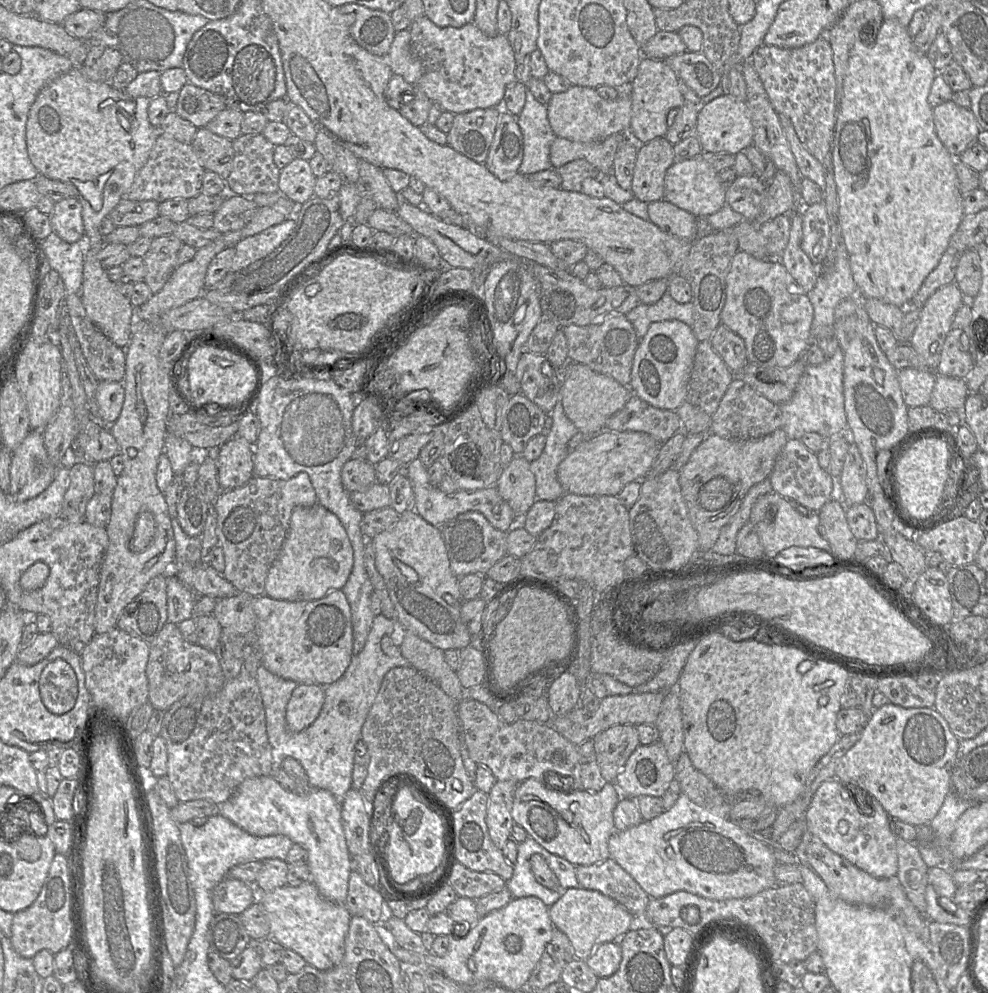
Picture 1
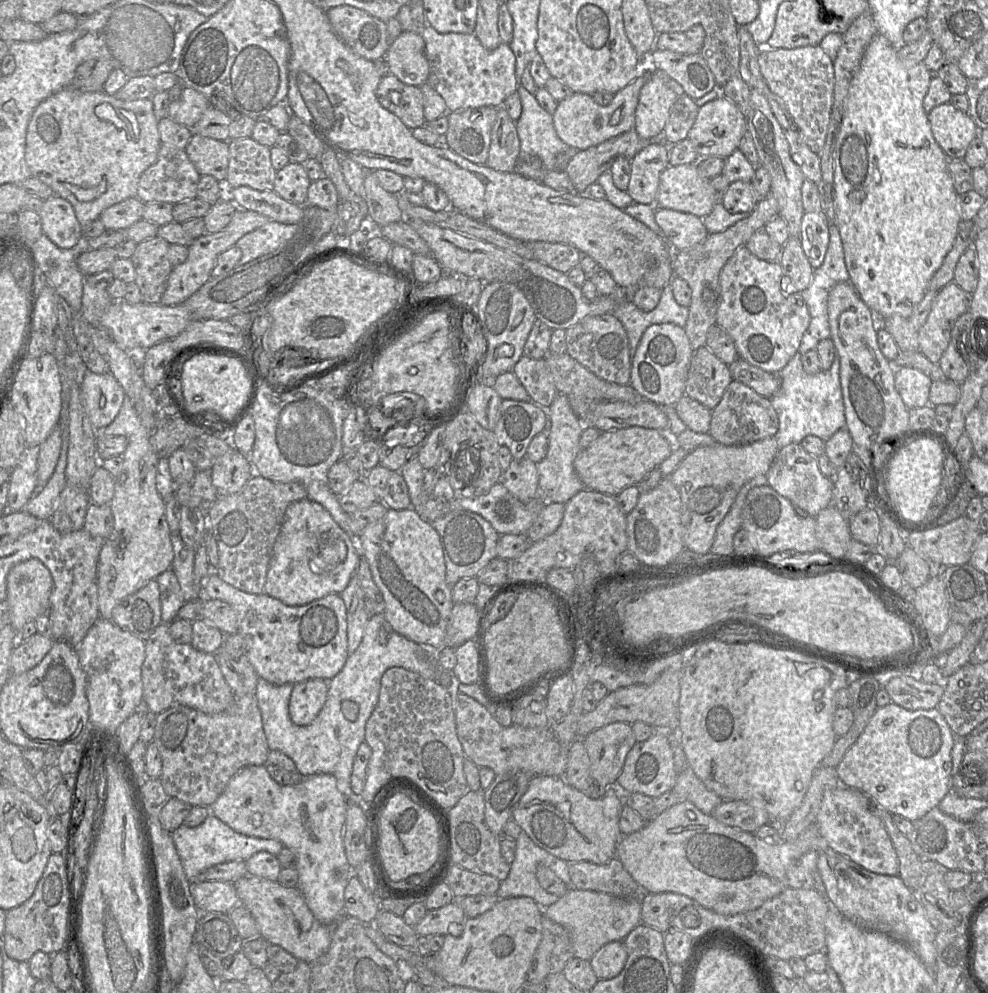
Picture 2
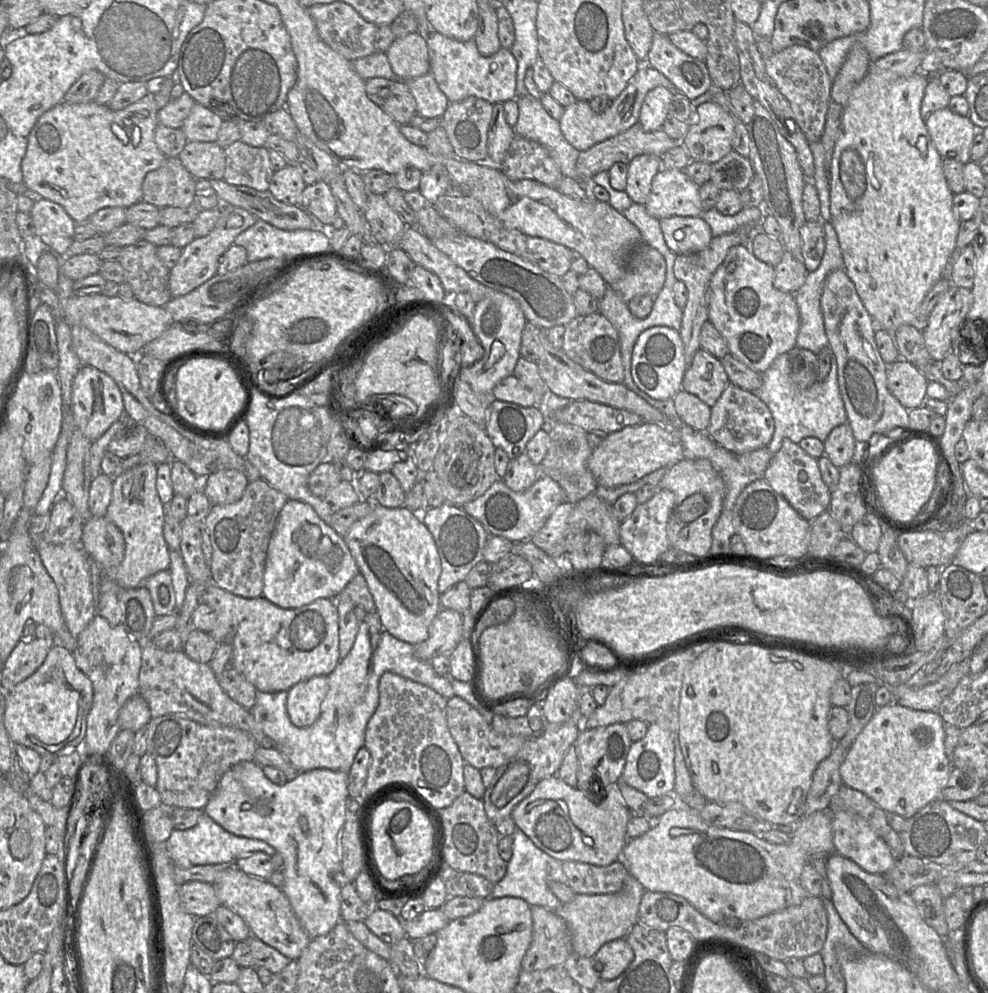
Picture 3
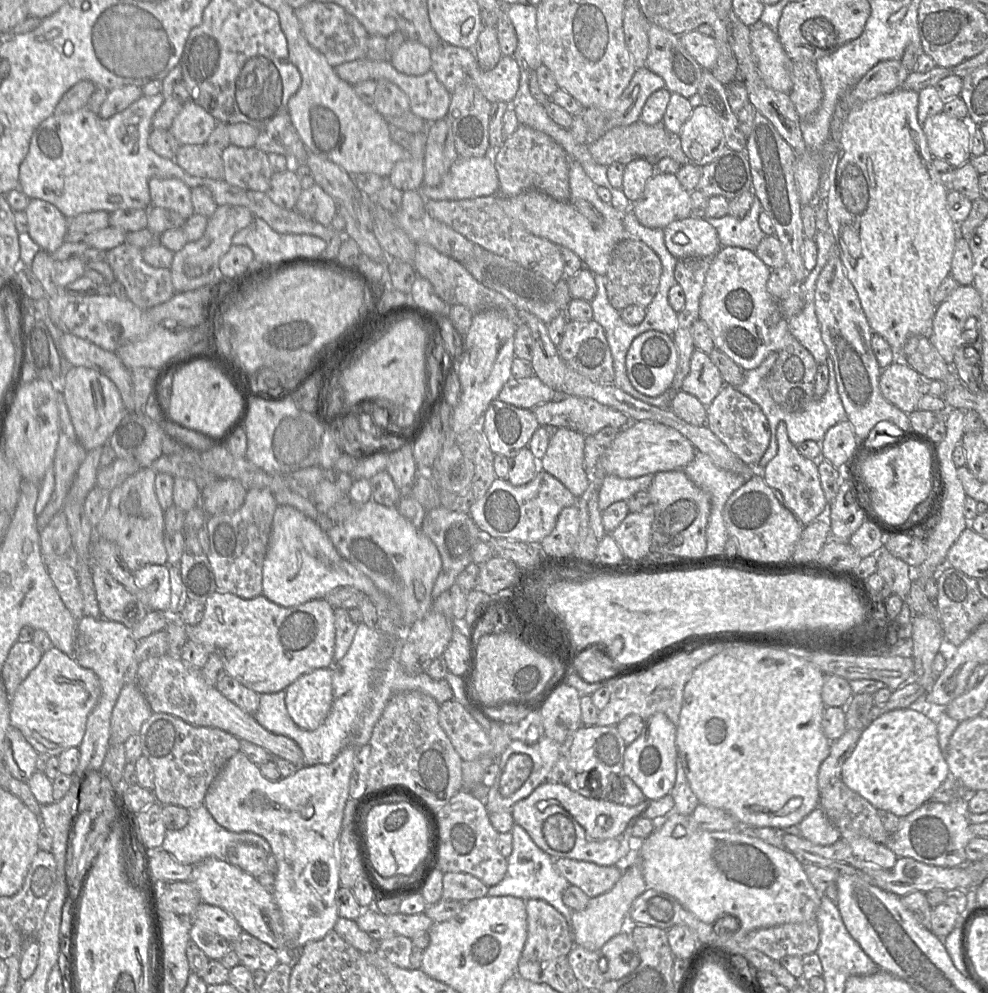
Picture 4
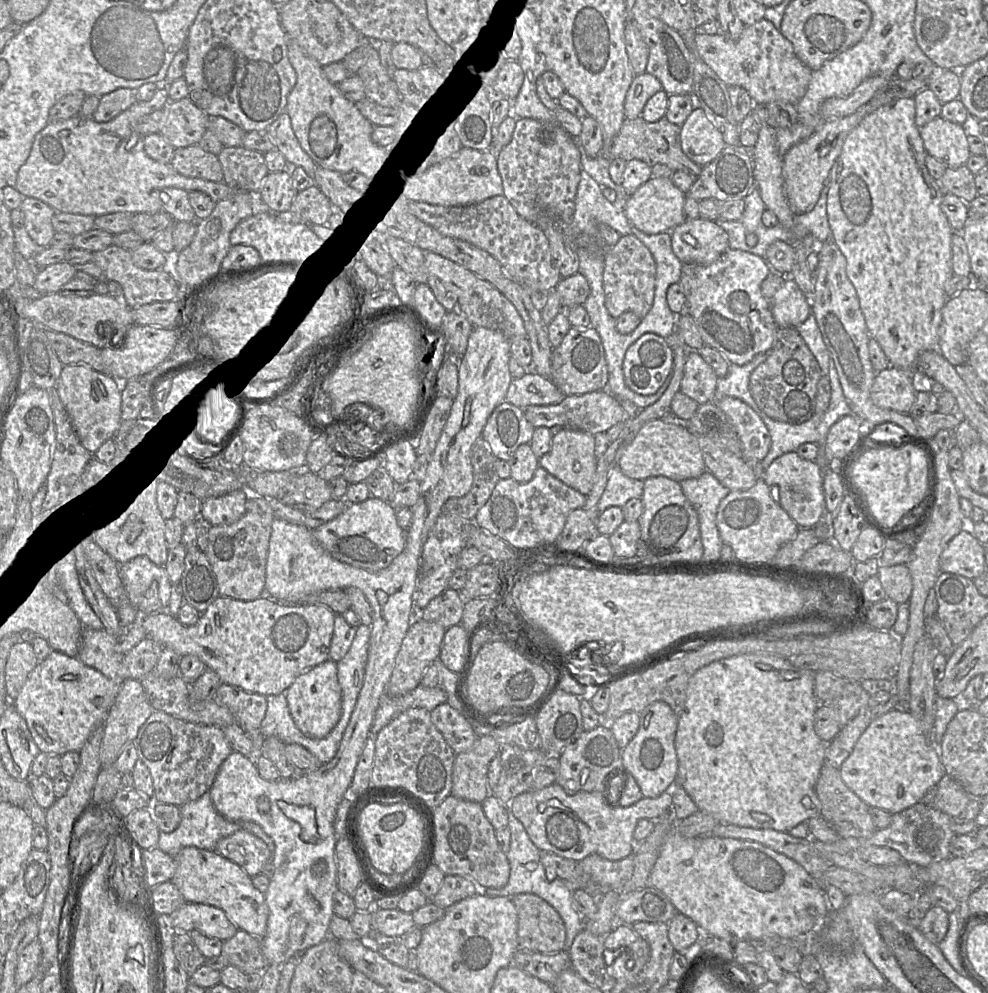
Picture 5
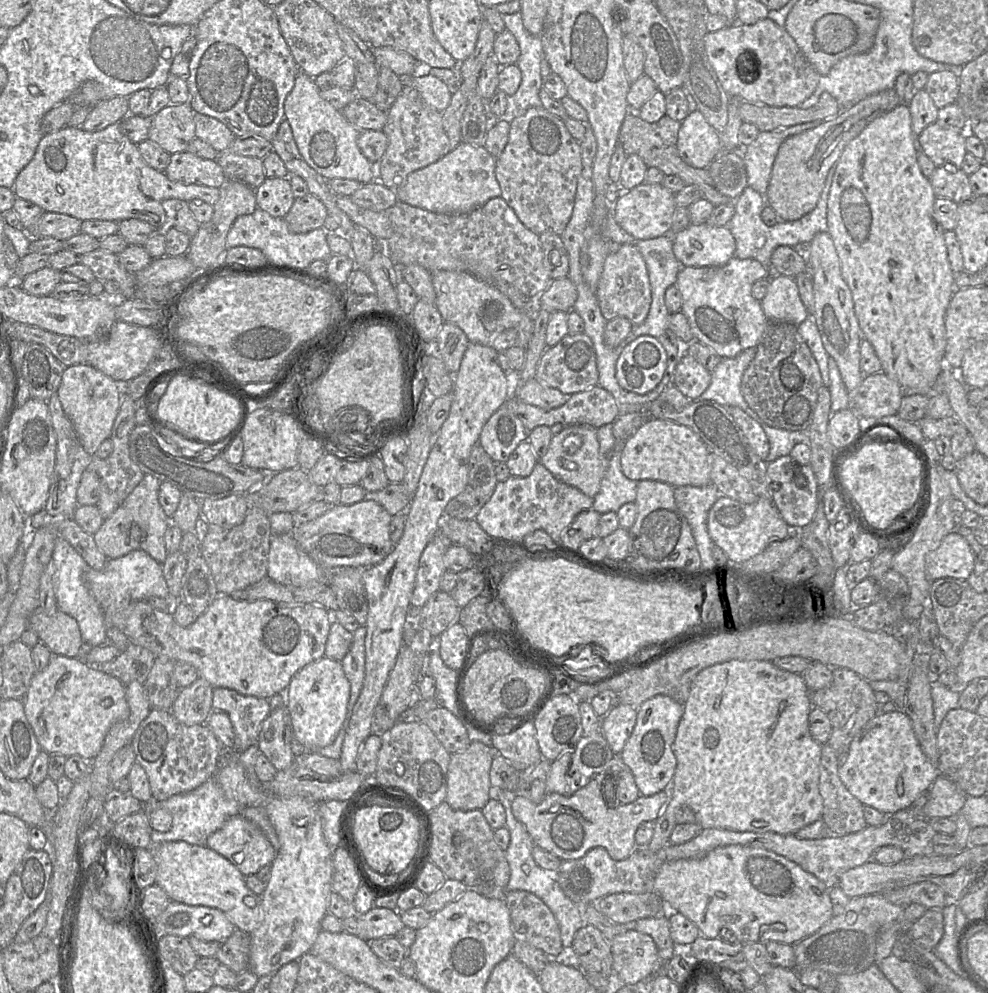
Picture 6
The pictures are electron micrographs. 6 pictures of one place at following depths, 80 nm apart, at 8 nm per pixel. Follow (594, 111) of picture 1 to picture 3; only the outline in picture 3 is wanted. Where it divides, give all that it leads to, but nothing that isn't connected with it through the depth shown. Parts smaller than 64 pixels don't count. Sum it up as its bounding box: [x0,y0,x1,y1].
[558,64,673,152]

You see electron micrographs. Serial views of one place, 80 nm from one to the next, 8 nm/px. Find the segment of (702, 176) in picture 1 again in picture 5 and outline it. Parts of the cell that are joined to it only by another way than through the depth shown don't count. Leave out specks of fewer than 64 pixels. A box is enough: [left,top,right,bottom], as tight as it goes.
[623,177,686,234]

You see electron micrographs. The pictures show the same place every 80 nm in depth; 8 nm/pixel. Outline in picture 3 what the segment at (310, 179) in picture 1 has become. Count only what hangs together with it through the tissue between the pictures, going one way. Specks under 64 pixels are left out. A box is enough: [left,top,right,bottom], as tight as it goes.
[269,164,306,206]

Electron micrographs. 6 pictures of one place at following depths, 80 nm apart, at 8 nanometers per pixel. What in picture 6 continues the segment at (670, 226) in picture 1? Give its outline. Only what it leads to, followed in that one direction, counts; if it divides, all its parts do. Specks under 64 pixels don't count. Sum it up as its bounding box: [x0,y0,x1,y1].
[673,224,736,266]

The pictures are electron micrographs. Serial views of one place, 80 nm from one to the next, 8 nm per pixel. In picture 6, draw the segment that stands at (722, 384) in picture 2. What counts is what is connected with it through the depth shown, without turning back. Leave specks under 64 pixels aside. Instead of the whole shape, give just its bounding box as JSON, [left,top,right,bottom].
[671,354,711,400]

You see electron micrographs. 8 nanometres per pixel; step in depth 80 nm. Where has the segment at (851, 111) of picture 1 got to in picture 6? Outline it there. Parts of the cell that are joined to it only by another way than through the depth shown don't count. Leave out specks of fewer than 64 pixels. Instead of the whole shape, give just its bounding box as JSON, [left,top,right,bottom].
[827,103,955,395]

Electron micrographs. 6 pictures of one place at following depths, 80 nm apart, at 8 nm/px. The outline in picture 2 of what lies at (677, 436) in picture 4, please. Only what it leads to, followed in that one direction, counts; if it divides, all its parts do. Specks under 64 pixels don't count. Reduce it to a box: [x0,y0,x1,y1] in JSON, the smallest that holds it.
[574,426,673,497]

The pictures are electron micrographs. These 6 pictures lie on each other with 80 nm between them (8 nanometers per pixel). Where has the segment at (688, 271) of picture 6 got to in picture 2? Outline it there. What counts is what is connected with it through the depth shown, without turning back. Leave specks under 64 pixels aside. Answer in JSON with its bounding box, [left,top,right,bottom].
[716,246,810,373]

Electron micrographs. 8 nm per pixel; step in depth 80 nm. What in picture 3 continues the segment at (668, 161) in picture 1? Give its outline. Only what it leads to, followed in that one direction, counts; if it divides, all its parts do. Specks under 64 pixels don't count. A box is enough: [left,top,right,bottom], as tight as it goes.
[625,154,662,205]

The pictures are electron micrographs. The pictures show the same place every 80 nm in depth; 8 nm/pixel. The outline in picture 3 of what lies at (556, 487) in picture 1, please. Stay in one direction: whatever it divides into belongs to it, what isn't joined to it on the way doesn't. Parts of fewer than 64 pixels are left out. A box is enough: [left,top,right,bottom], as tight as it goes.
[534,393,598,504]

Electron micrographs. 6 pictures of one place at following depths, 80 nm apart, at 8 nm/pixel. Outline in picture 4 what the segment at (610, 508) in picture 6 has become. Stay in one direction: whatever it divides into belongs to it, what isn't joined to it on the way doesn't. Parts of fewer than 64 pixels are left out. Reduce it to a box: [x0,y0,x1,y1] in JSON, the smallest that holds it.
[598,474,654,512]

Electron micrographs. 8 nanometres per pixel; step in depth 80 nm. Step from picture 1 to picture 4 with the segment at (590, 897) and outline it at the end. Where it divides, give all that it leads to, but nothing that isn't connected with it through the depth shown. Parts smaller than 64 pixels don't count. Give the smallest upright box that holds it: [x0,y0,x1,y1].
[570,853,647,951]

